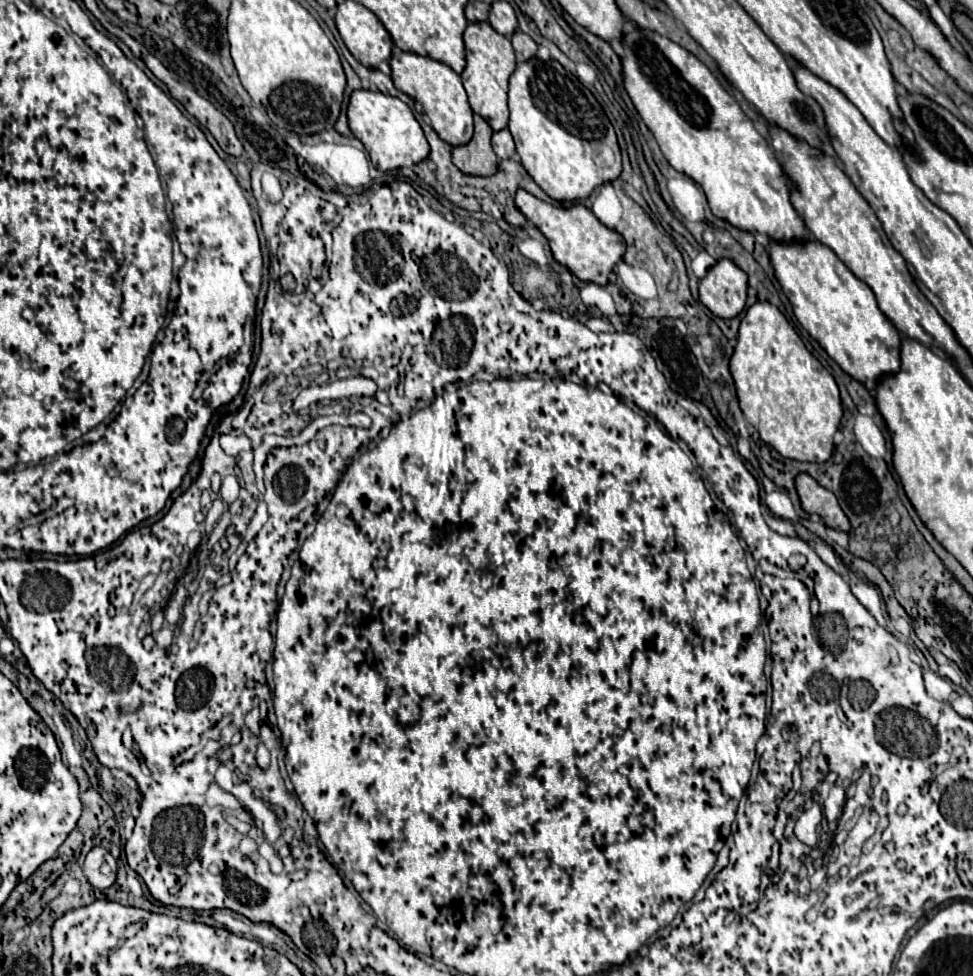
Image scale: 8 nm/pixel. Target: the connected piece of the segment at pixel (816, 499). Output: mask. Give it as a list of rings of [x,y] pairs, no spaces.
[[[802,472],[796,476],[796,490],[802,510],[806,510],[808,514],[818,514],[828,526],[836,530],[850,530],[850,522],[836,502],[836,496],[830,490],[822,488],[810,474]]]

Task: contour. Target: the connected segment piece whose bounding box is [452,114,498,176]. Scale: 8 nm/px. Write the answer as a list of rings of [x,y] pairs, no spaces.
[[[474,114],[474,136],[468,144],[452,148],[452,162],[466,174],[488,176],[496,172],[498,158],[490,146],[492,128],[490,124]]]

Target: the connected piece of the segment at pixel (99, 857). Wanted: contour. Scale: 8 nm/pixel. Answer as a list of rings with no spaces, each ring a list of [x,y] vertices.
[[[92,848],[84,860],[82,870],[88,882],[98,890],[110,888],[116,880],[116,860],[106,848]]]

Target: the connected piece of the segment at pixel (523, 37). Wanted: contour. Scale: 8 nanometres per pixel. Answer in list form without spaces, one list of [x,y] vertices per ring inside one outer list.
[[[516,30],[516,32],[512,34],[510,42],[512,42],[512,46],[514,46],[514,52],[516,52],[516,60],[518,60],[518,62],[524,62],[524,60],[536,56],[536,48],[538,48],[536,42],[534,42],[528,34],[524,34],[522,30]]]

